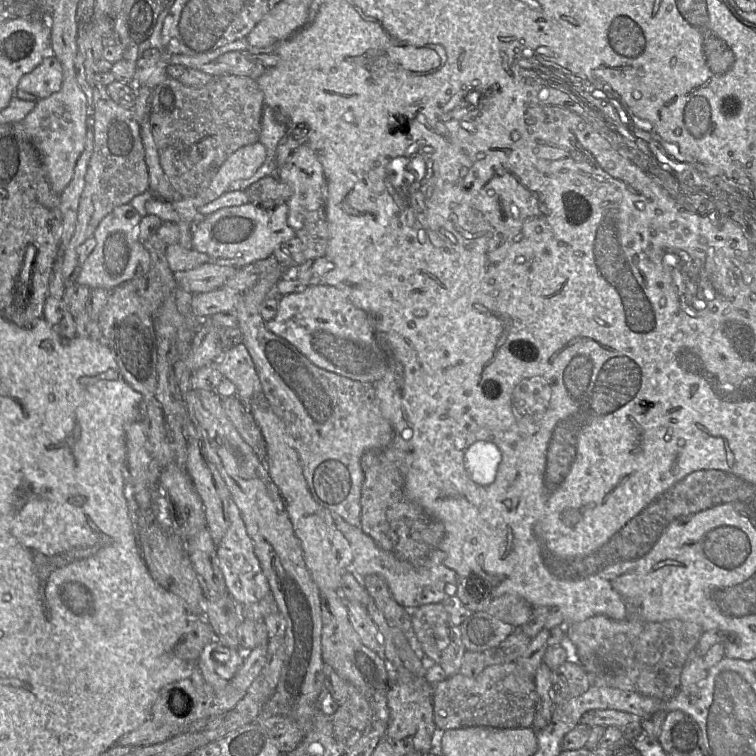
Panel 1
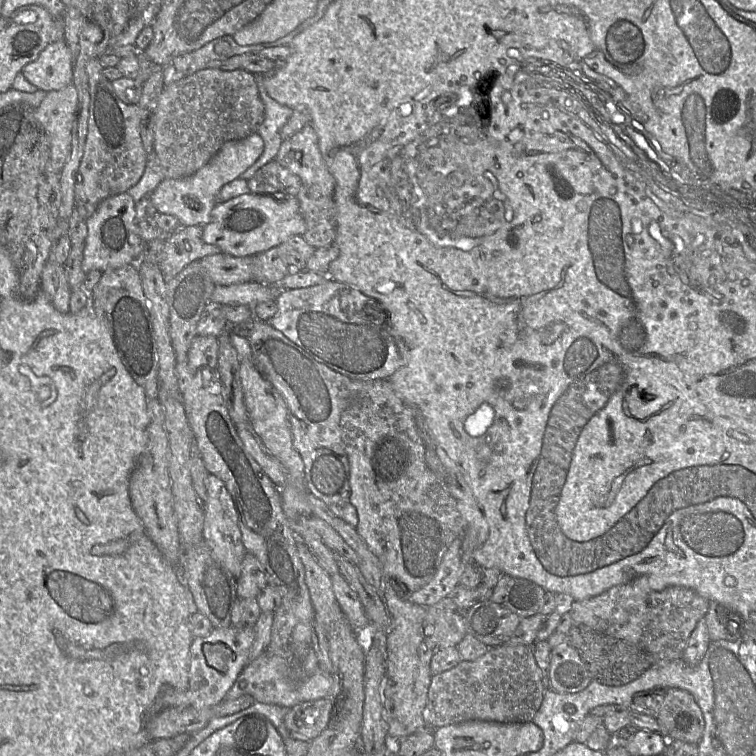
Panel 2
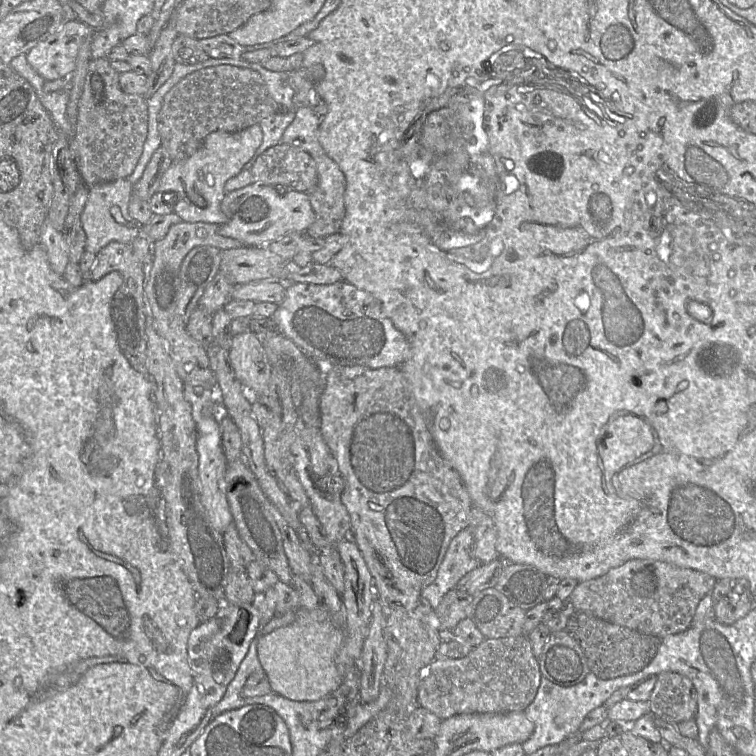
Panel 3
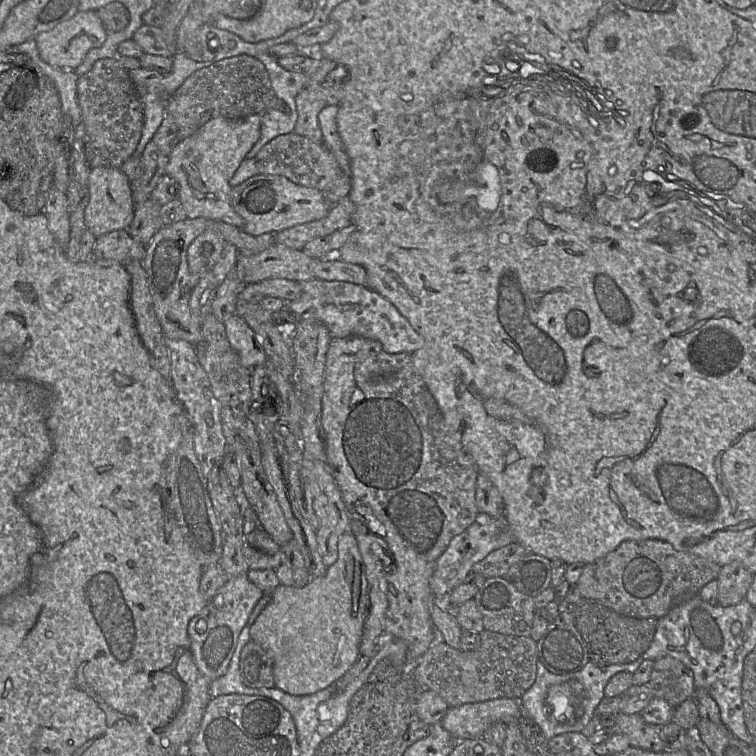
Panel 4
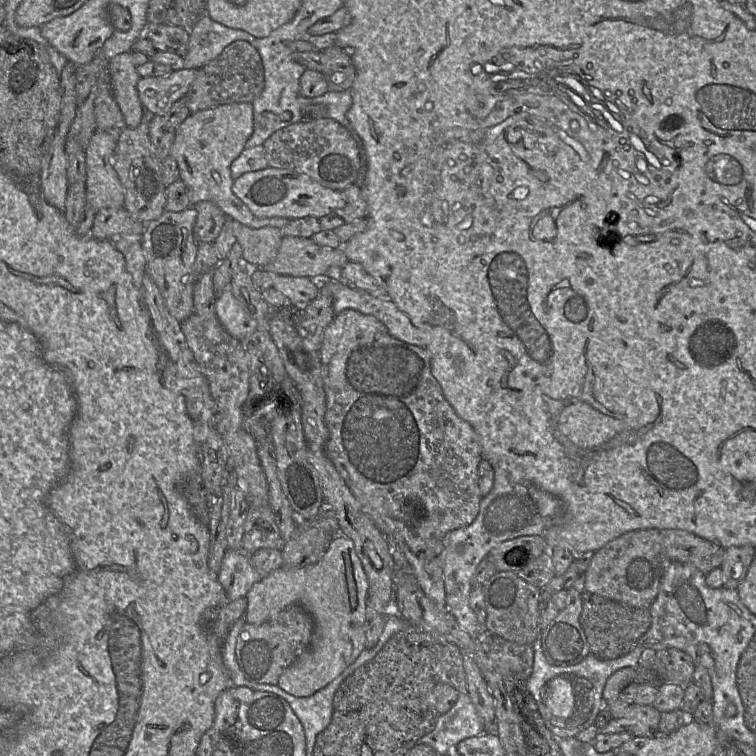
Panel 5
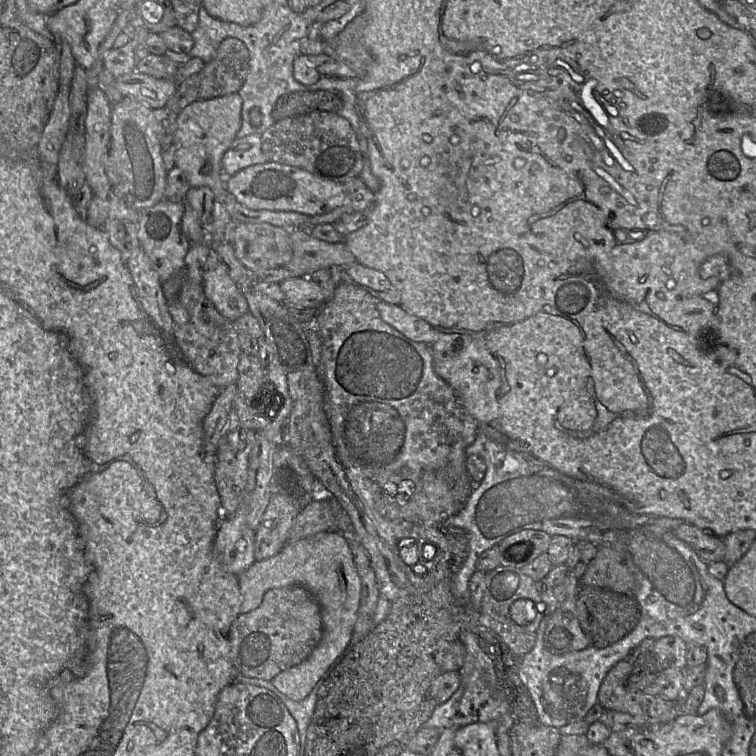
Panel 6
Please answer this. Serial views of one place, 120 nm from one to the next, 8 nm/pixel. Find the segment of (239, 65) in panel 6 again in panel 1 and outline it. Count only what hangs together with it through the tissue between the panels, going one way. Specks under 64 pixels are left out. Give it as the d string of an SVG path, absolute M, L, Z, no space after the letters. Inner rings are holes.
M167 75L151 92L150 123L160 166L172 188L182 197L193 197L203 191L232 153L259 141L258 125L263 107L263 92L249 76L214 76L202 87L189 87Z

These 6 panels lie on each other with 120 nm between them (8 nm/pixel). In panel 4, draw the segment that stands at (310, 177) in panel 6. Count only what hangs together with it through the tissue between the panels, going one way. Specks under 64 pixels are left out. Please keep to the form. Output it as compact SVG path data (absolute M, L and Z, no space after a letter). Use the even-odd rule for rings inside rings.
M257 174L232 188L232 204L243 218L243 231L258 236L264 233L278 233L298 224L320 220L331 206L323 192L315 188L298 185L280 175Z

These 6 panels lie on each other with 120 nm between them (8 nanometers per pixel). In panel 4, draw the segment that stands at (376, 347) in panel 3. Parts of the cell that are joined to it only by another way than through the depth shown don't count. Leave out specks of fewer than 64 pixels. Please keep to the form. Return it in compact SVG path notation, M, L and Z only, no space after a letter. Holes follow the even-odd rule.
M313 278L300 282L301 296L286 302L299 321L313 321L324 324L332 338L359 336L381 343L385 352L390 354L413 354L424 345L424 338L416 332L399 310L378 292L345 281L327 281Z

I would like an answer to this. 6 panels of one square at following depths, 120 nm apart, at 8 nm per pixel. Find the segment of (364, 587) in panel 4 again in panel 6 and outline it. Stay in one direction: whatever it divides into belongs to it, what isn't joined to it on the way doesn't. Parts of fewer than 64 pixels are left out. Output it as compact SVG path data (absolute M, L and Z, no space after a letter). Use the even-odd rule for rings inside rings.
M334 531L287 542L276 555L255 561L237 578L242 596L241 614L258 608L265 593L275 588L303 586L316 599L323 623L321 641L303 662L280 672L271 680L291 700L304 700L351 648L353 630L359 616L361 580L347 539L339 531Z

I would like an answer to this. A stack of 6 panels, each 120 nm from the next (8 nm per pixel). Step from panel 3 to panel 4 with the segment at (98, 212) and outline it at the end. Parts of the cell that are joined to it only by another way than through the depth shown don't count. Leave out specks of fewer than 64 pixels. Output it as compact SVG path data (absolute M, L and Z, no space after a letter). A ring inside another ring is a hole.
M95 167L89 174L89 201L84 210L86 228L97 238L114 230L128 229L134 218L134 203L128 177L118 168Z

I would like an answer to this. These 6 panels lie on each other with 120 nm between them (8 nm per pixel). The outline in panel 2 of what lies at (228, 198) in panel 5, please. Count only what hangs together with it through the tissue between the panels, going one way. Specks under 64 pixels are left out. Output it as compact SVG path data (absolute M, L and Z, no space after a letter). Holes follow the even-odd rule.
M258 132L243 139L228 141L193 175L180 179L164 178L150 194L150 201L158 212L175 216L182 226L204 226L211 221L211 211L217 204L221 188L240 178L263 151L264 141Z

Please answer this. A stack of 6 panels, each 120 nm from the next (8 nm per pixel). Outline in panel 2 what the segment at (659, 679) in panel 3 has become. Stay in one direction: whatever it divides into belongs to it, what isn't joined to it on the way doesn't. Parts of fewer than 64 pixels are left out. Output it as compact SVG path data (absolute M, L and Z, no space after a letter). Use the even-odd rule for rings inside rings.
M679 688L663 690L663 702L656 718L667 739L698 744L704 729L702 711L691 693Z

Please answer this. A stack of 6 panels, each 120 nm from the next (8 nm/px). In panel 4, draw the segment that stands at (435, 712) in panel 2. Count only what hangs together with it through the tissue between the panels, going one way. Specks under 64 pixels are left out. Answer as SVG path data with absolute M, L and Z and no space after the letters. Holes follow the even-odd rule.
M484 629L478 648L468 652L437 640L417 661L414 679L423 690L438 693L449 708L497 698L520 700L535 682L537 660L537 643L530 636L510 636Z

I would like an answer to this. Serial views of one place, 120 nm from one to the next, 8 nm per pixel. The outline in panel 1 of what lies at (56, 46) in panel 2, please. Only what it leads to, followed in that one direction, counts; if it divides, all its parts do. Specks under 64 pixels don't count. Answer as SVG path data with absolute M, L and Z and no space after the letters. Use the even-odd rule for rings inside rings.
M49 55L34 70L22 76L17 89L43 99L58 92L62 84L62 65L55 56Z

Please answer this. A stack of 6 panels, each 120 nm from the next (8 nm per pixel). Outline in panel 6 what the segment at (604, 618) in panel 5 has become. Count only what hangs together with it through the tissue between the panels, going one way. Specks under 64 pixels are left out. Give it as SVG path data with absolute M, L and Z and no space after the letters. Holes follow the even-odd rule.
M581 587L577 598L577 616L590 646L602 649L615 644L634 630L641 620L642 609L634 595L598 587Z

